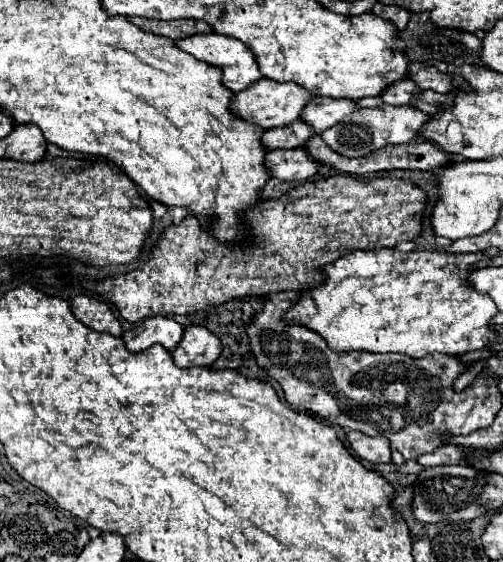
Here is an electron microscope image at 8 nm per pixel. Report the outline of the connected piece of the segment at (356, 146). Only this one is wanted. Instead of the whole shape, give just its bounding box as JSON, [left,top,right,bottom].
[322,105,430,157]

